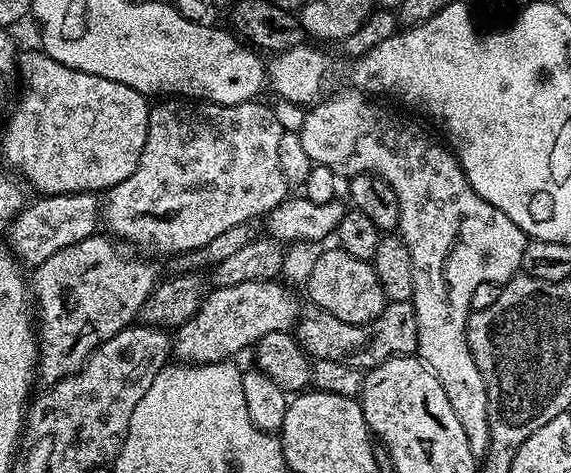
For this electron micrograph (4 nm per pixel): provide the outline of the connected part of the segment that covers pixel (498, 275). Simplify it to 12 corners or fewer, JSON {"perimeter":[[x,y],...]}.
{"perimeter":[[350,89],[297,130],[314,165],[397,192],[417,354],[476,456],[491,397],[473,291],[529,239],[421,127]]}

